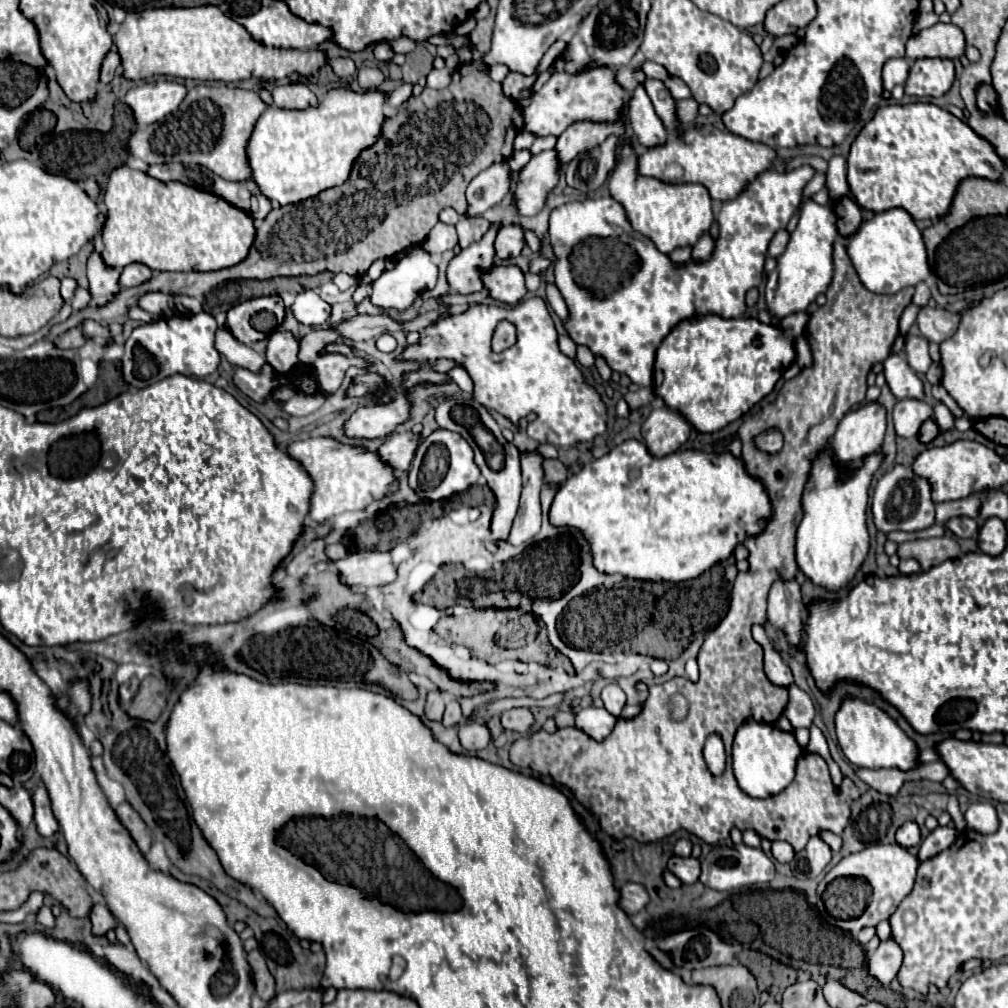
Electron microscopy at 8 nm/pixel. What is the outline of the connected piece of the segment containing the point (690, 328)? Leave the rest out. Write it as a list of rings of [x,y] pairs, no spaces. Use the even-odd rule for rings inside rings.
[[[793,313],[781,320],[784,327],[790,328],[793,338],[787,340],[779,334],[779,330],[771,324],[763,324],[757,318],[721,318],[715,314],[695,316],[689,320],[679,322],[669,336],[661,342],[657,350],[657,372],[663,372],[663,382],[653,382],[655,394],[665,400],[665,404],[677,412],[681,412],[699,432],[719,432],[727,424],[747,414],[757,402],[761,402],[777,384],[787,368],[797,362],[795,339],[805,333],[807,314]],[[755,338],[759,338],[759,346],[755,346]]]

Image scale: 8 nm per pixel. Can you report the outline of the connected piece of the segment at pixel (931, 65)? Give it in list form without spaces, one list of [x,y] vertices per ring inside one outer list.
[[[919,58],[911,64],[905,82],[909,96],[943,96],[955,80],[953,62],[947,58]]]

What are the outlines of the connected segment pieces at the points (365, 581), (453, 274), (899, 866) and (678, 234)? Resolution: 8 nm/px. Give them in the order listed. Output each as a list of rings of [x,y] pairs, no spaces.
[[[355,552],[335,562],[335,568],[349,586],[379,586],[397,578],[397,566],[389,552]]]
[[[493,224],[485,236],[463,248],[447,268],[447,280],[453,294],[473,294],[483,288],[483,272],[491,270],[495,260],[493,242],[501,224]]]
[[[880,842],[867,844],[865,850],[845,856],[837,866],[833,866],[827,872],[827,876],[823,878],[823,882],[819,884],[819,888],[827,888],[827,884],[831,882],[831,878],[837,878],[837,876],[859,876],[859,878],[865,878],[871,884],[873,896],[871,896],[869,906],[865,908],[865,912],[859,918],[855,918],[855,920],[841,920],[841,924],[837,924],[837,928],[847,930],[851,936],[857,936],[861,928],[865,928],[865,926],[877,926],[881,920],[887,920],[897,910],[897,906],[901,904],[901,900],[913,890],[919,864],[921,864],[919,858],[913,856],[907,848],[899,846],[897,842],[893,842],[893,844],[880,844]]]
[[[627,136],[617,142],[617,166],[609,178],[611,196],[625,208],[633,228],[651,238],[655,246],[669,254],[677,246],[693,246],[713,222],[711,196],[701,184],[667,184],[657,178],[641,176],[637,170],[639,156]]]

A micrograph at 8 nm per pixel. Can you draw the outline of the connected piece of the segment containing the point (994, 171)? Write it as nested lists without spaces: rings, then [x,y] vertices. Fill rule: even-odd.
[[[923,102],[879,108],[855,138],[847,162],[847,180],[857,204],[873,212],[905,208],[915,220],[943,218],[961,180],[977,176],[999,182],[1007,170],[989,140],[947,110]]]

